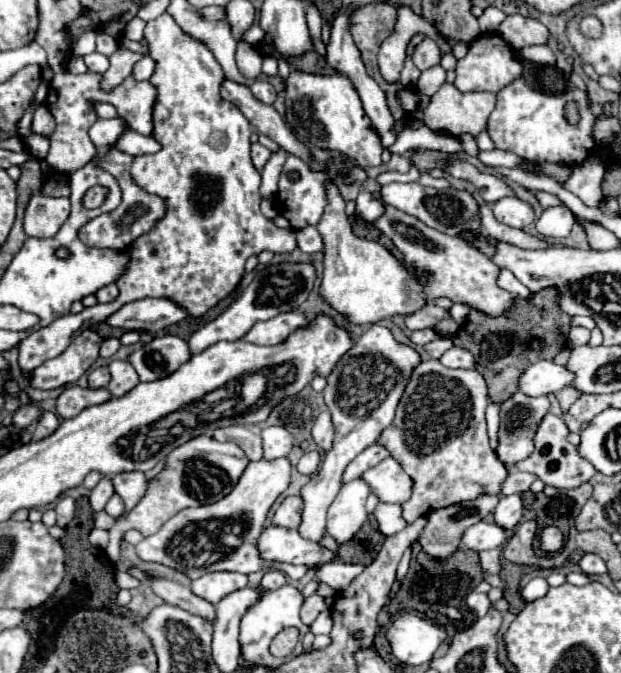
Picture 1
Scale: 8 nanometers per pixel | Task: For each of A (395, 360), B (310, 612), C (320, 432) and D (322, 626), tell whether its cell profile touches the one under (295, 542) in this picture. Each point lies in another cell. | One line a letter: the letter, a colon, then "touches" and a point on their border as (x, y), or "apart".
A: touches (307, 539)
B: apart
C: apart
D: apart

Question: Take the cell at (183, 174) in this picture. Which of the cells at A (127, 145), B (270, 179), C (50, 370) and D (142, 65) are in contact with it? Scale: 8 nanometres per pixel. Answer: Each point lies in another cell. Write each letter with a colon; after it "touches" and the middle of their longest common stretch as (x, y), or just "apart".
A: touches (151, 152)
B: touches (259, 186)
C: touches (57, 355)
D: touches (154, 66)

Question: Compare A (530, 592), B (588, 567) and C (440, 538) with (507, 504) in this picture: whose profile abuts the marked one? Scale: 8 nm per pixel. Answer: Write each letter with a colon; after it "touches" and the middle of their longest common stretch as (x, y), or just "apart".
A: apart
B: apart
C: touches (496, 505)

